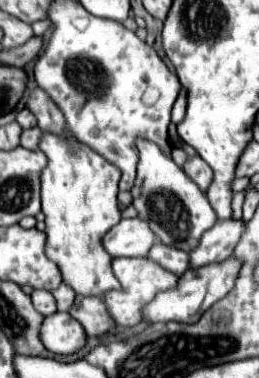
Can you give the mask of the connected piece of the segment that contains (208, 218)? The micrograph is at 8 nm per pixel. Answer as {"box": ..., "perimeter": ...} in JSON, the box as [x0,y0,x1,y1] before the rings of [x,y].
{"box":[131,141,217,251],"perimeter":[[[139,141],[139,165],[137,165],[137,181],[131,191],[133,205],[139,211],[139,217],[147,221],[153,233],[159,237],[161,243],[191,251],[195,243],[199,243],[199,235],[211,229],[217,223],[217,215],[209,205],[207,195],[195,187],[195,183],[185,175],[181,167],[175,165],[171,157],[167,157],[155,143]]]}

